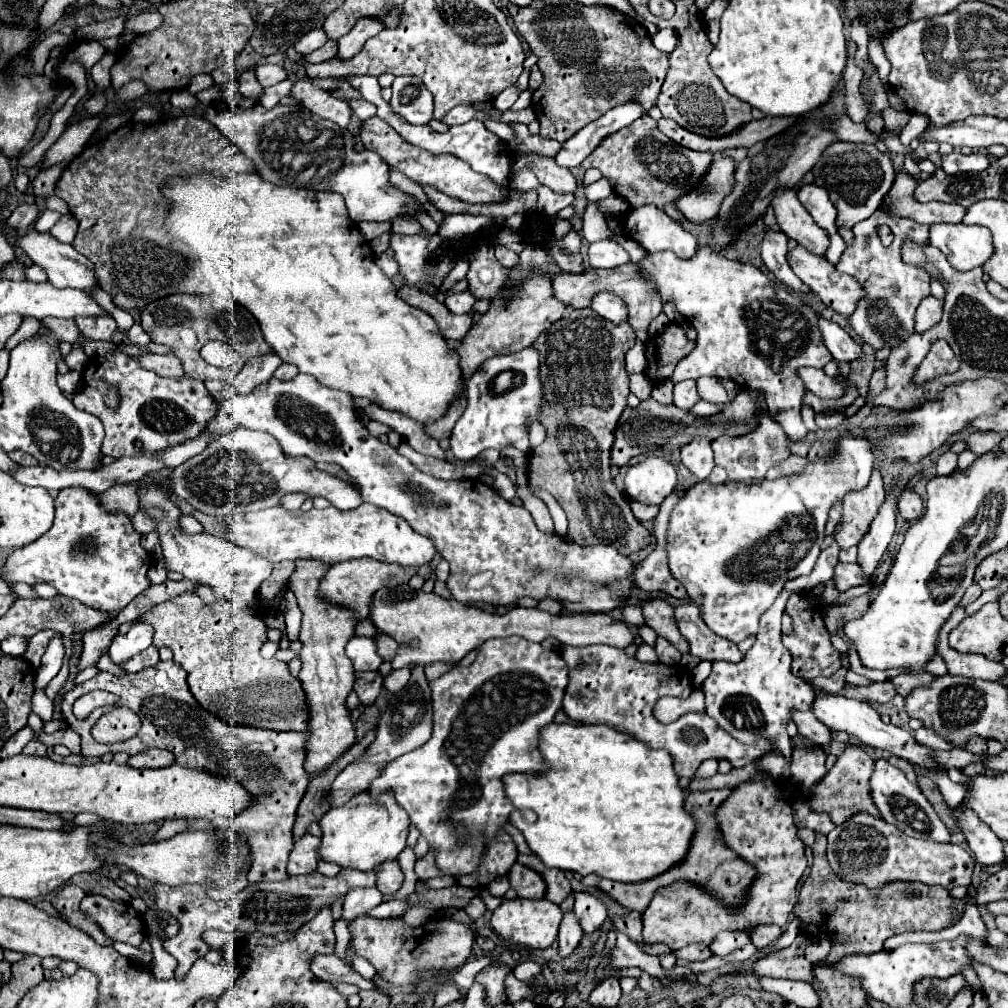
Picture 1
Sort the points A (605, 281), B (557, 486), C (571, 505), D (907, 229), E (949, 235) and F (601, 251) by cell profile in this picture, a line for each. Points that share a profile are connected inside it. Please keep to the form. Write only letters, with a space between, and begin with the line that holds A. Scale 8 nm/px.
A
B C
D
E
F

